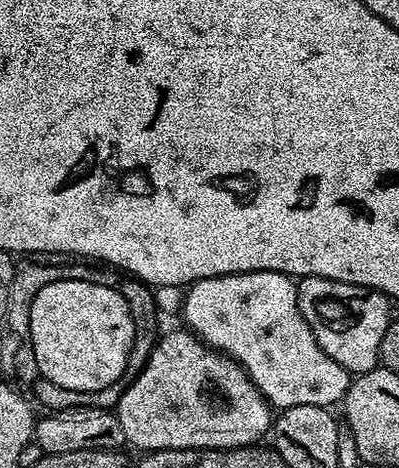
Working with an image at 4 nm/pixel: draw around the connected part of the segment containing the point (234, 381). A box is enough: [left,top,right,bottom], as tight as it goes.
[117,329,273,452]

